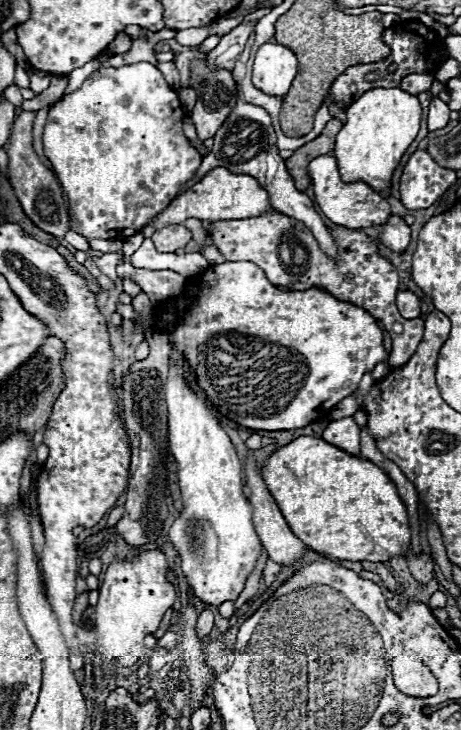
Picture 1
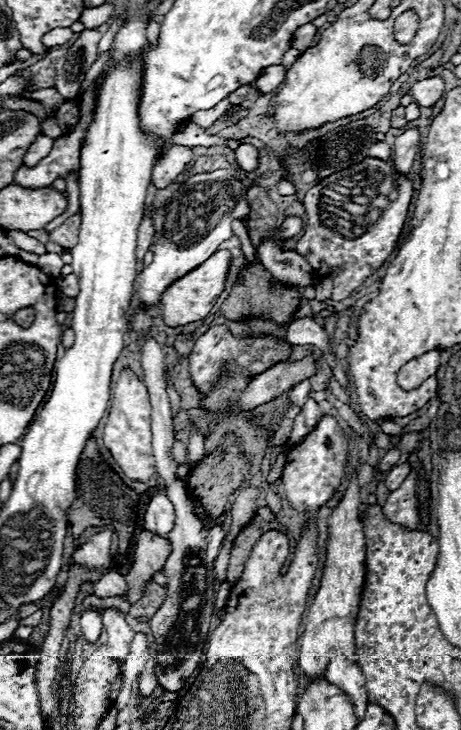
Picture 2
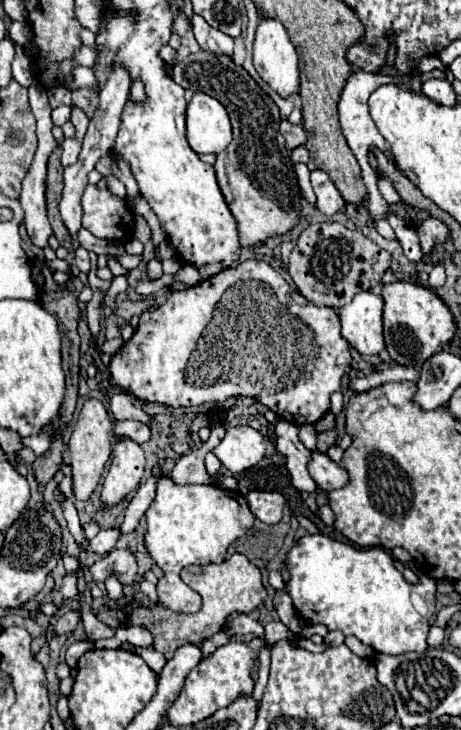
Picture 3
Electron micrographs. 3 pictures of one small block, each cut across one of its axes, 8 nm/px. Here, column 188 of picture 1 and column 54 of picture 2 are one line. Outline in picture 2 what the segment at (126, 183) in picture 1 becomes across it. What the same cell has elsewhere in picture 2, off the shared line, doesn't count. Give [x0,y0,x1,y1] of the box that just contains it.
[14,88,94,188]

